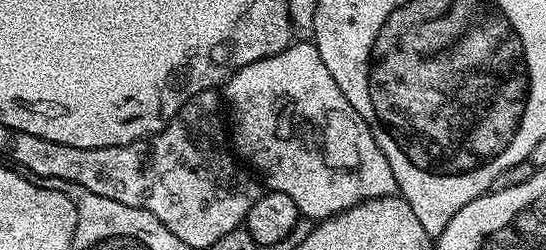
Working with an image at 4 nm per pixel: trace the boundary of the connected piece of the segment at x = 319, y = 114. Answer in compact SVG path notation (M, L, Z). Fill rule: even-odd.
M296 40L285 51L257 59L257 63L249 63L230 74L222 86L221 97L226 108L227 105L231 108L229 141L240 162L250 166L270 192L289 195L304 218L318 223L363 201L396 192L389 159L377 147L365 119L353 111L353 103L345 99L341 87L329 75L321 51L310 40Z

